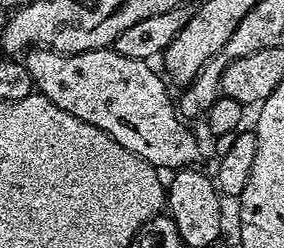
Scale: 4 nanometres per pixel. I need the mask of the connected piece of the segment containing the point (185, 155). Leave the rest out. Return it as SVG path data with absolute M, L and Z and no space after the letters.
M112 47L83 51L81 55L64 55L61 51L51 49L32 49L23 56L22 62L28 66L35 90L39 94L58 105L58 109L68 111L74 117L106 132L113 141L122 145L122 149L134 153L143 162L151 163L157 169L183 169L197 162L195 159L200 155L200 143L196 140L195 133L184 127L185 120L178 114L173 98L172 101L168 98L160 81L161 74L158 71L156 73L151 62L122 57L122 53Z

